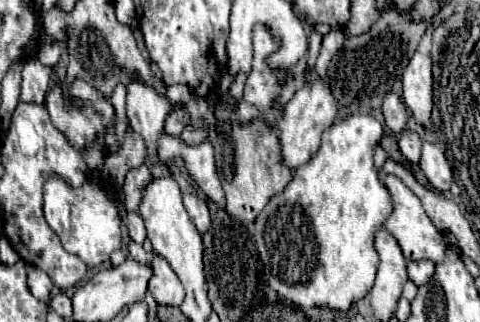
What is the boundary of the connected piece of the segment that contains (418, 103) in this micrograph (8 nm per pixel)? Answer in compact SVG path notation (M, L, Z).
M416 52L402 76L402 98L414 114L416 122L426 130L432 130L432 60L426 54Z

